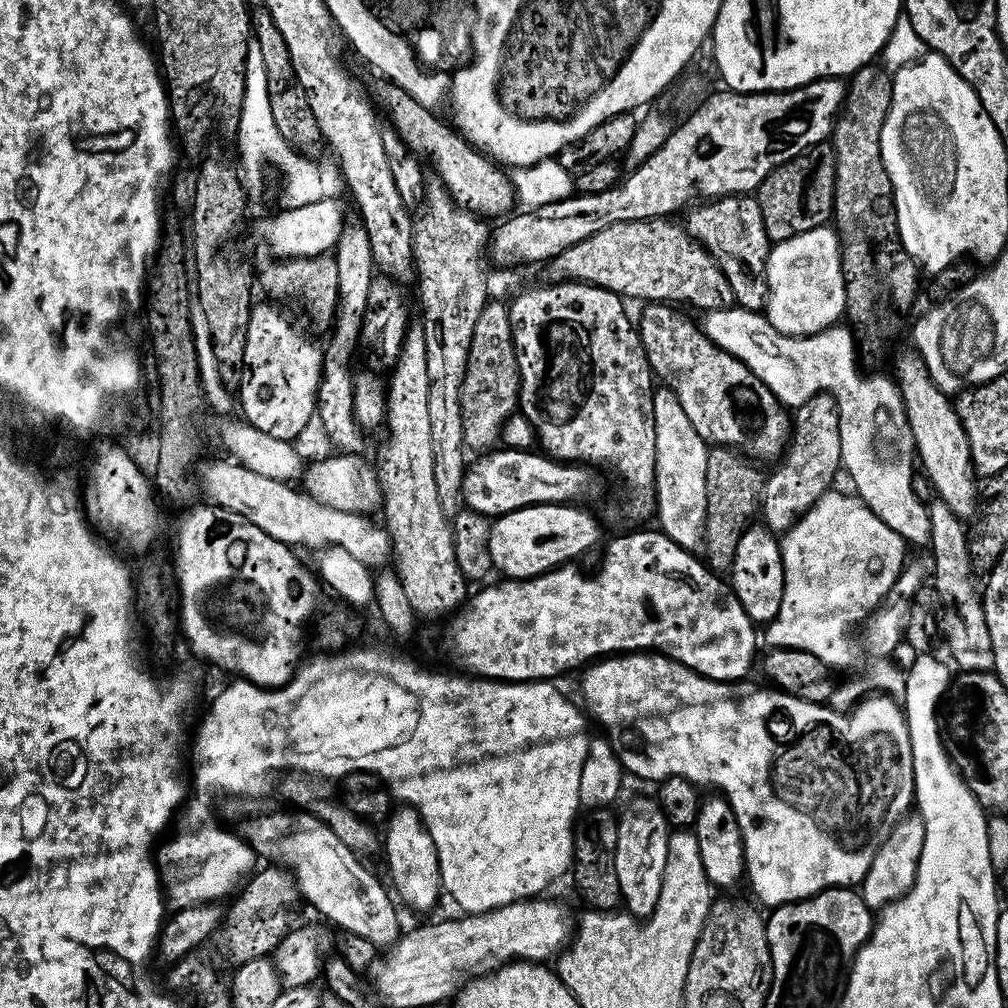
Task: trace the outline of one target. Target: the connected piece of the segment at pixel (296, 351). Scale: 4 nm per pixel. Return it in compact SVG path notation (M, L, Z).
M265 302L266 304L257 303L250 314L250 326L246 334L246 350L244 351L244 371L239 373L238 381L240 380L240 396L238 392L238 406L244 411L243 419L247 423L256 427L264 434L268 434L273 438L284 439L286 441L295 441L295 436L300 436L308 428L308 423L313 423L314 417L317 415L316 410L316 395L320 389L320 375L324 373L324 354L321 345L316 345L314 341L308 336L303 336L282 313L279 312L277 305L272 302Z

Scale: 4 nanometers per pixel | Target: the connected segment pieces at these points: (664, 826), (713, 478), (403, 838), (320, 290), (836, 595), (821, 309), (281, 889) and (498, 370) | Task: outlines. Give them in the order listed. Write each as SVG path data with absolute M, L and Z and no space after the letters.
M655 799L632 800L628 809L619 813L616 829L618 843L613 853L621 899L632 916L645 920L654 912L664 881L670 835L669 817L664 815Z
M714 446L708 451L706 470L706 522L704 523L704 543L702 546L704 561L713 572L725 573L732 567L734 554L737 552L737 544L748 527L749 520L755 506L759 505L763 493L763 471L760 472L757 465L740 455L729 447Z
M399 805L391 815L391 828L383 835L382 846L388 862L388 870L392 880L391 887L397 899L414 910L428 910L436 902L442 892L440 863L438 862L437 847L430 838L428 829L420 812L412 805Z
M322 253L316 256L304 258L285 257L281 260L264 261L256 273L256 284L269 295L269 299L276 302L298 292L308 308L308 314L315 328L327 333L335 323L339 309L340 279L338 278L338 266L335 255Z
M829 490L822 494L822 498L810 506L808 513L783 533L780 540L784 567L782 606L778 606L778 614L766 626L769 645L809 652L832 670L848 668L855 662L858 644L854 636L852 641L848 631L852 624L859 625L867 620L868 615L882 602L882 598L886 598L906 563L905 540L894 534L894 530L890 530L890 526L878 518L878 514L871 512L859 496L847 496L844 492L836 491Z
M832 226L806 230L789 240L773 243L768 249L766 262L766 282L768 283L768 303L766 315L769 322L787 336L813 336L833 327L839 316L846 312L846 290L844 289L844 261L839 235Z
M268 866L272 868L264 868L259 872L259 870L253 871L251 873L250 879L252 881L249 882L248 885L245 886L244 890L241 892L240 897L237 898L236 901L233 902L232 905L226 908L226 915L223 917L222 921L222 933L224 932L224 952L226 955L232 959L231 963L233 965L237 964L245 964L246 962L250 962L254 958L258 958L259 956L268 956L273 953L279 943L282 942L284 938L294 929L294 925L297 923L296 920L296 907L299 904L302 904L302 897L300 895L300 888L296 885L296 878L292 875L291 871L287 867L284 866Z
M488 302L478 318L469 347L468 368L461 388L460 404L464 419L464 442L469 449L472 447L476 454L497 447L505 422L518 408L520 367L516 361L508 310L507 303Z

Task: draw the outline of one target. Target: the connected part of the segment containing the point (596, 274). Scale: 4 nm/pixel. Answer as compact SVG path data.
M661 218L614 222L553 256L547 265L552 275L549 277L556 282L593 284L616 292L621 298L633 296L641 302L681 300L704 312L733 307L734 297L726 274L722 274L715 258L674 221Z

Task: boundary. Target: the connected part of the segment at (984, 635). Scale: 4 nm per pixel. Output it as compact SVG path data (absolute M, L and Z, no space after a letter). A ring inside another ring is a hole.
M938 498L930 500L927 505L928 517L931 520L931 538L929 549L932 548L934 562L934 580L932 586L938 590L943 611L940 617L941 633L953 660L960 666L961 671L988 672L993 669L994 652L990 646L990 632L987 629L983 599L977 585L971 578L974 574L972 556L969 554L969 535L964 530L961 517L956 516Z

